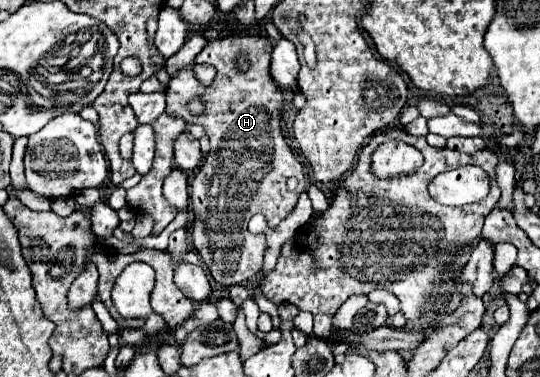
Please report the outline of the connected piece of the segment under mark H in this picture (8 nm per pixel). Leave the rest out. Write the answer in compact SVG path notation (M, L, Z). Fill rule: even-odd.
M234 35L228 39L208 41L206 47L196 55L194 63L208 63L208 65L216 67L218 75L214 79L214 85L202 87L194 79L192 65L188 65L170 77L170 83L166 87L168 115L182 117L186 123L204 125L204 129L210 137L210 153L202 161L202 167L198 169L198 173L192 181L192 191L190 191L192 209L194 209L192 243L194 243L194 249L200 253L202 261L206 263L210 275L224 287L242 285L242 283L250 281L262 269L266 237L248 233L250 217L256 213L262 213L268 221L268 227L276 227L294 209L298 195L302 191L307 191L309 187L302 164L295 155L292 155L292 151L286 145L286 139L282 137L282 131L280 131L282 93L272 83L272 77L268 71L270 53L272 53L272 41L268 37L260 37L260 35ZM244 53L250 59L250 69L246 73L240 73L236 69L236 59L238 59L238 55L244 55ZM194 97L204 99L204 113L200 113L200 115L192 115L186 107Z

